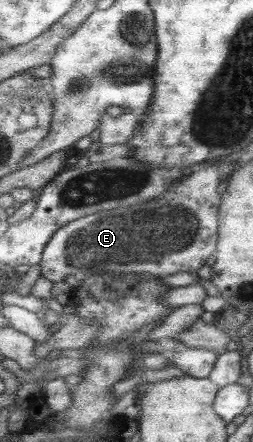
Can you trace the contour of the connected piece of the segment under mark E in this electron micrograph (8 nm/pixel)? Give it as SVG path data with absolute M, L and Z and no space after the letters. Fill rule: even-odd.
M225 162L216 165L195 165L192 173L182 176L179 182L172 184L165 195L137 205L120 207L109 211L98 211L65 223L49 238L43 247L40 261L40 277L49 282L59 282L64 276L71 274L82 278L91 273L135 273L164 277L176 272L195 272L205 264L216 247L218 227L217 206L220 202L217 194L217 184L227 179L232 172L232 163Z

